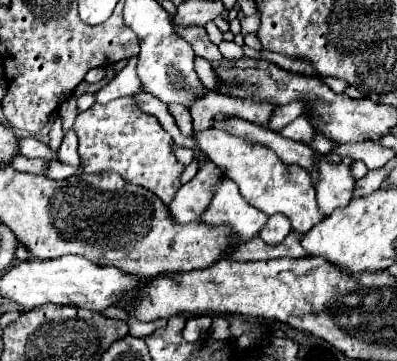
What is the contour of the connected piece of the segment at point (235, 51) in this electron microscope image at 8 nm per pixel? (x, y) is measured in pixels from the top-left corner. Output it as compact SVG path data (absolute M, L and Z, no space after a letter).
M222 42L222 44L220 44L220 52L222 52L222 56L228 58L230 62L236 62L236 60L244 58L242 48L240 48L238 44L234 44L234 42Z

